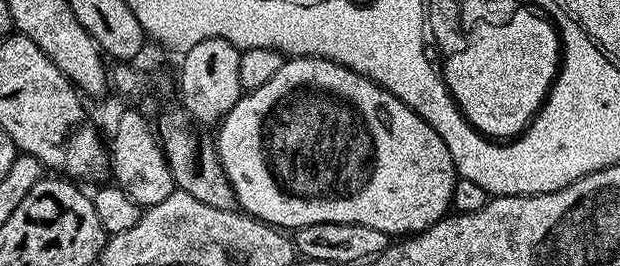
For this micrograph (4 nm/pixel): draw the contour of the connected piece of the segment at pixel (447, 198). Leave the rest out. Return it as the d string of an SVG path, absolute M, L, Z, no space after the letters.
M331 56L326 58L291 58L288 57L282 68L261 88L248 90L229 111L222 122L218 123L217 149L219 163L235 193L235 201L252 218L266 222L268 226L282 228L287 232L300 230L309 224L326 222L348 222L349 224L369 224L369 228L381 228L388 236L414 236L420 230L428 230L452 209L451 197L457 181L455 165L445 148L445 140L433 132L433 128L411 107L407 107L397 96L390 94L385 87L369 79L364 74L350 70Z

